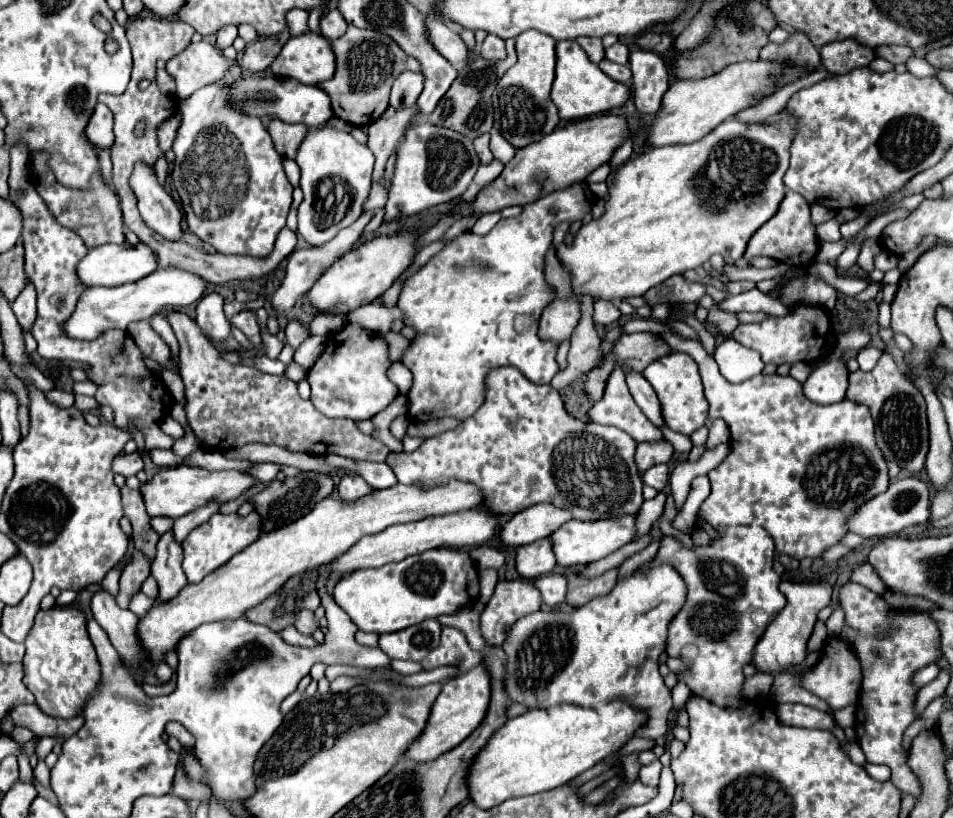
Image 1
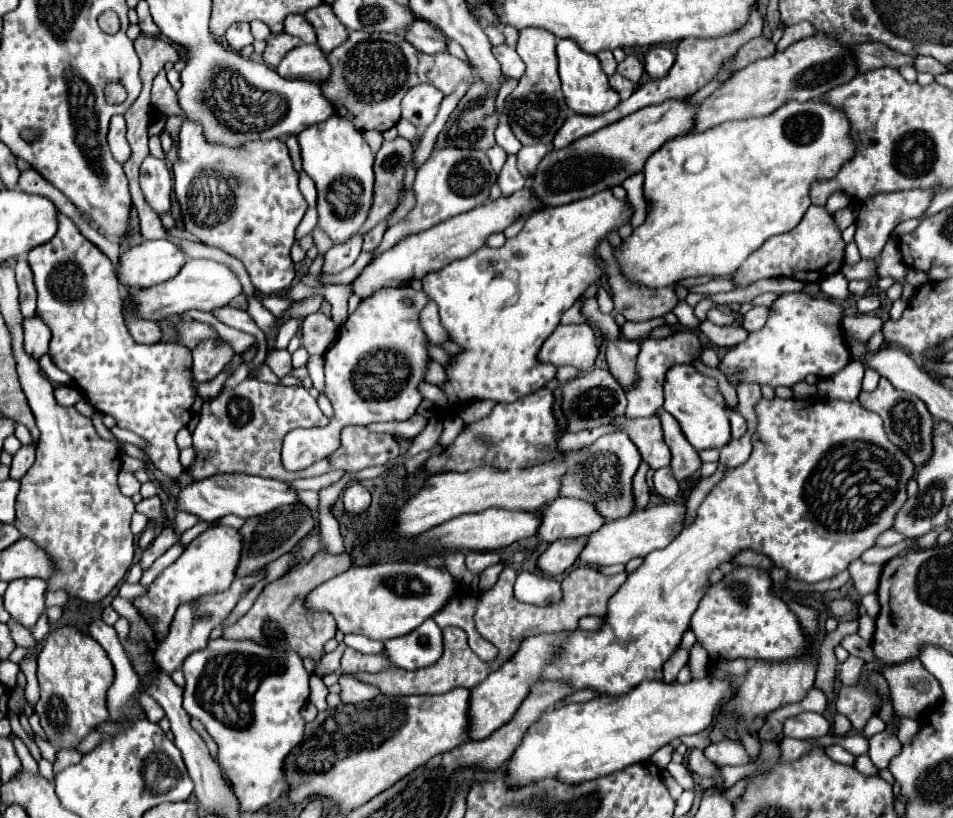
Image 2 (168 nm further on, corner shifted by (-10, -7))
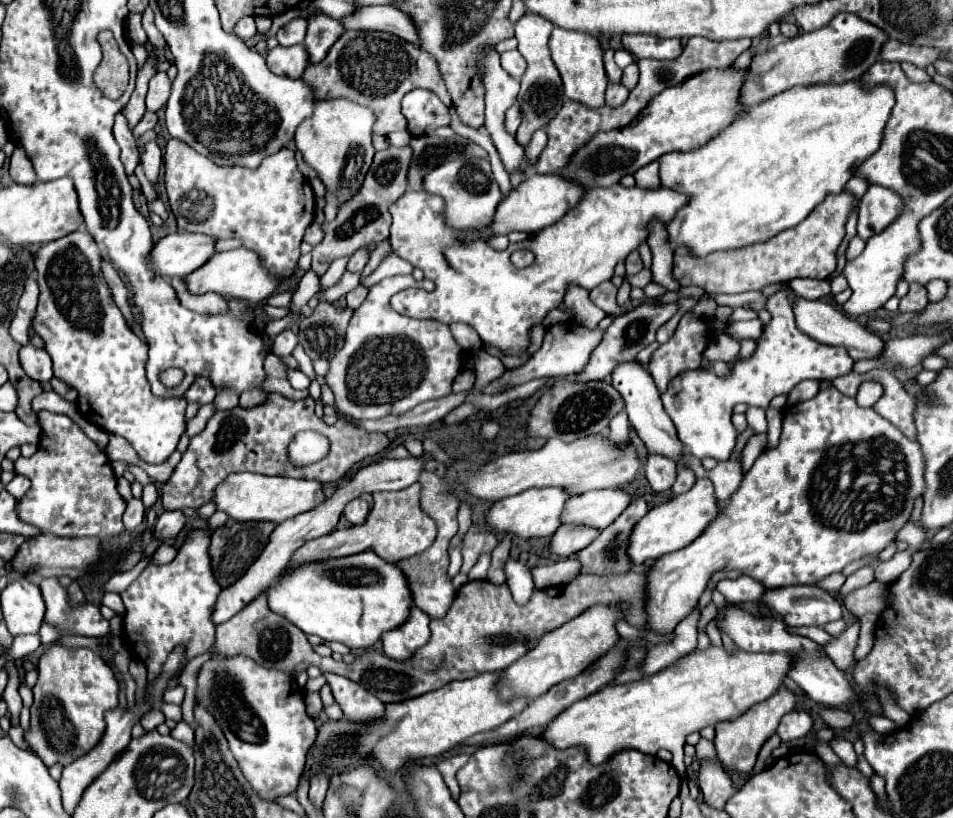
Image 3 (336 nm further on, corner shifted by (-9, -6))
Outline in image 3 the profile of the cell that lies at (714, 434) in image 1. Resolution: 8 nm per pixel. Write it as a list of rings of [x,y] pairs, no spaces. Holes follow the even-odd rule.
[[[709,478],[697,480],[689,492],[649,510],[649,514],[633,528],[633,538],[629,540],[629,556],[633,558],[633,564],[657,560],[669,552],[689,546],[711,524],[711,520],[717,516],[717,510],[719,506],[713,492],[713,482]]]

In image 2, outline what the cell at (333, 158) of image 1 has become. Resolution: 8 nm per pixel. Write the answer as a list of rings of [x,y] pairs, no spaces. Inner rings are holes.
[[[338,115],[326,123],[306,127],[298,133],[304,171],[314,179],[318,189],[318,229],[322,229],[334,245],[346,243],[366,221],[374,201],[374,153],[356,127]]]

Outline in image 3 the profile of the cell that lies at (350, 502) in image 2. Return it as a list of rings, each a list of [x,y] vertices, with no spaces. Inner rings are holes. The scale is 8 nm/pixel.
[[[355,498],[353,502],[349,502],[343,510],[343,516],[347,518],[347,522],[351,526],[359,526],[361,522],[365,522],[369,514],[369,502],[365,498]]]

